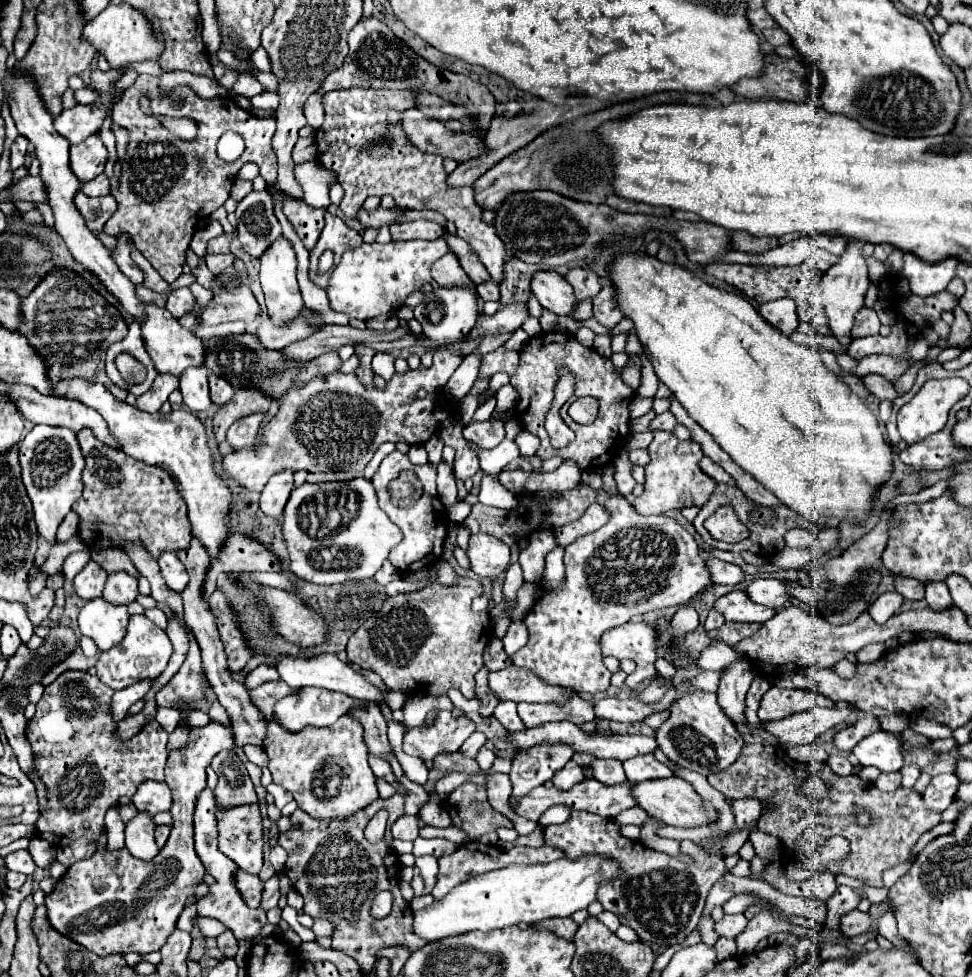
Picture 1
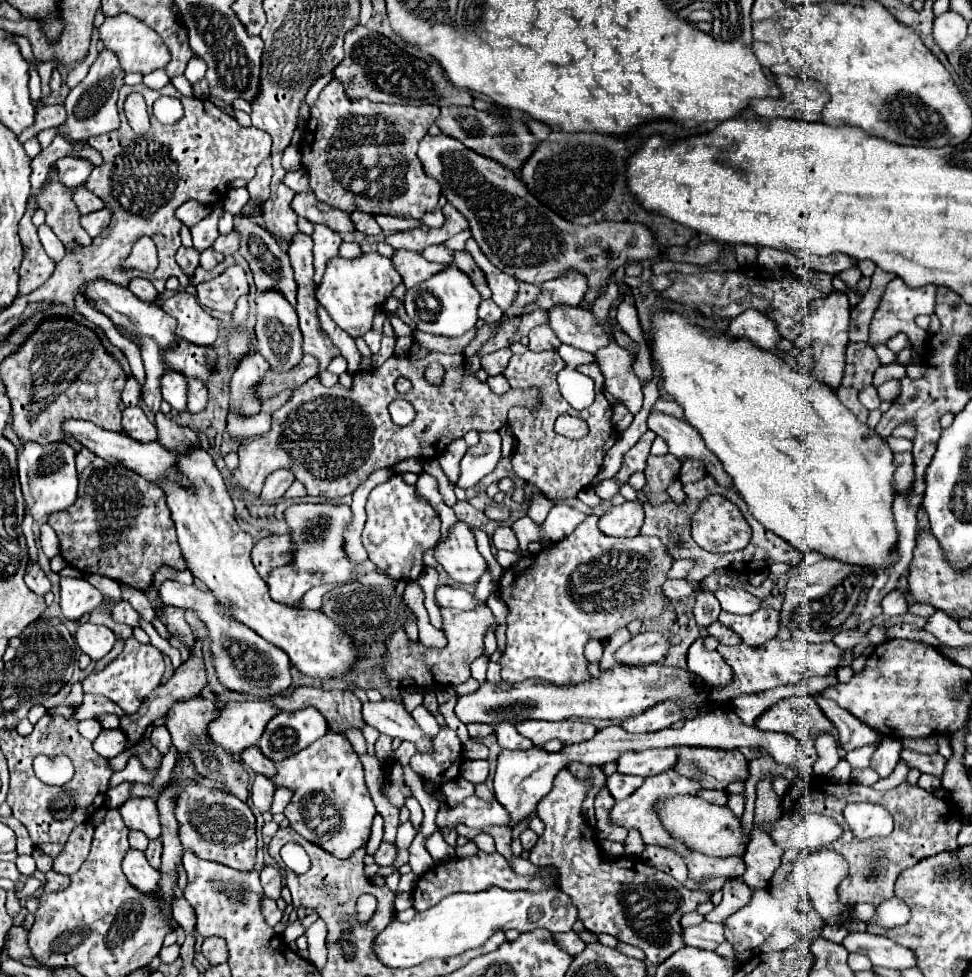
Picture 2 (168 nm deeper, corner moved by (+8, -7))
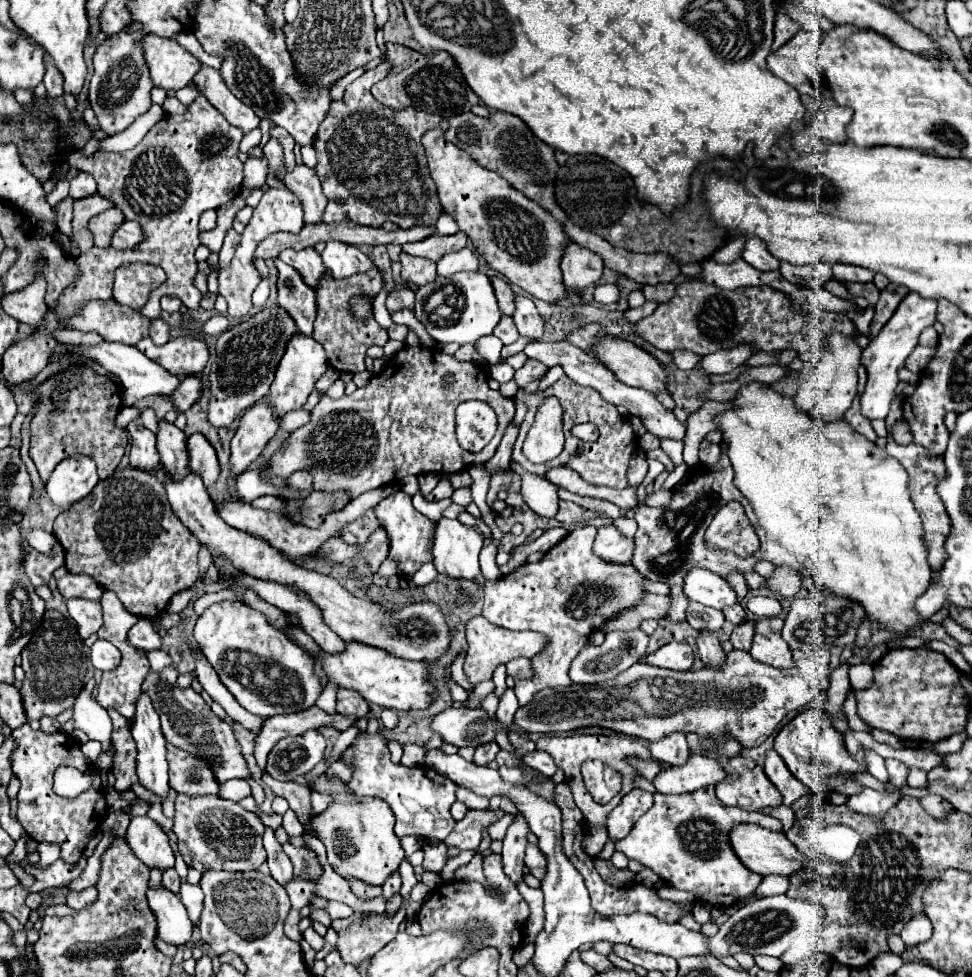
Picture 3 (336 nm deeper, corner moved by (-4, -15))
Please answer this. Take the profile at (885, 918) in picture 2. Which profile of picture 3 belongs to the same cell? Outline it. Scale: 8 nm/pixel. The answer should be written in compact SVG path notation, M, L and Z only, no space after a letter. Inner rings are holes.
M924 914L912 916L906 922L904 930L900 932L900 936L902 936L902 940L907 946L915 946L916 944L926 942L931 938L932 934L932 924L928 920L928 916L924 916Z

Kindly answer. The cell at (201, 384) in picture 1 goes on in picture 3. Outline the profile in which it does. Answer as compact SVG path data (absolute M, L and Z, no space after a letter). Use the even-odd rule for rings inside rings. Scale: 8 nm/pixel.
M104 342L98 346L66 346L60 344L54 352L62 352L62 350L74 350L78 354L82 354L84 358L96 360L100 362L108 372L112 372L114 376L120 378L122 382L122 390L124 390L124 406L132 406L136 400L150 396L150 394L160 394L160 396L172 396L176 392L176 388L180 386L178 376L166 372L160 364L156 364L154 360L150 360L148 356L144 356L140 350L136 350L134 346L124 346L124 344L114 344L114 342Z

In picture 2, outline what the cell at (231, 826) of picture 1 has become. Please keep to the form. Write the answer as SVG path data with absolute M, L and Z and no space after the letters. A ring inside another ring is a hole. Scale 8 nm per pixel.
M190 784L176 798L176 820L180 824L180 842L202 860L220 862L236 870L252 870L256 860L256 818L250 806L222 790L210 790Z

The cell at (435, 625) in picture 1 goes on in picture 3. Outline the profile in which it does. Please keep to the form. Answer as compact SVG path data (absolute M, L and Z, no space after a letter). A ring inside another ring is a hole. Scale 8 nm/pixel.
M474 616L468 620L466 624L466 640L468 640L468 656L466 656L466 664L464 664L464 672L470 684L478 684L484 680L492 678L492 672L498 664L506 664L518 656L526 656L532 658L536 652L540 652L546 644L544 636L536 634L536 632L514 632L514 630L506 630L494 624L488 624L488 620L484 620L484 616Z

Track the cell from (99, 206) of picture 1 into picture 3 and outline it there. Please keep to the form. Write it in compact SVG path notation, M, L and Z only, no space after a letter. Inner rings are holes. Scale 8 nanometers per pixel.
M126 220L126 222L122 222L122 226L114 232L110 246L112 246L112 248L118 248L118 250L124 250L124 248L136 246L140 240L142 240L140 226L138 226L136 222L128 222L128 220Z

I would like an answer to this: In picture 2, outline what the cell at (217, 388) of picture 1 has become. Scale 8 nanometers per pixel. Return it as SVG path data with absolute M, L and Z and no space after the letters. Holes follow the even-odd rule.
M188 380L188 412L200 412L206 408L208 390L200 380Z

